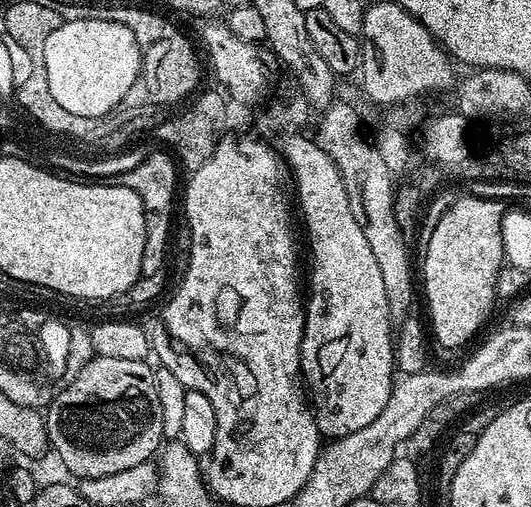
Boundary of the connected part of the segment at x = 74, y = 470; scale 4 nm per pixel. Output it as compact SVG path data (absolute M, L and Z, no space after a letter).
M92 356L46 408L49 444L62 465L78 480L98 479L148 462L162 446L162 406L156 392L154 370L146 360L116 360Z

